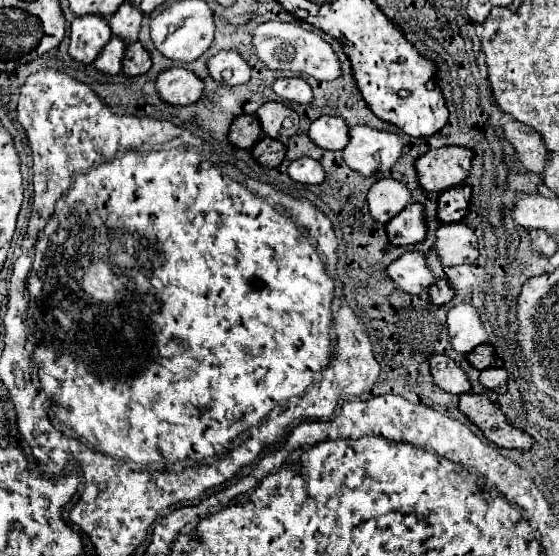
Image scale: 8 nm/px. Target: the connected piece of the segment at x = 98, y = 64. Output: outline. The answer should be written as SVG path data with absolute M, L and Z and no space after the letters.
M112 38L104 50L100 52L100 56L94 60L94 68L102 74L118 74L122 70L122 56L124 56L124 42L116 42L116 38Z

